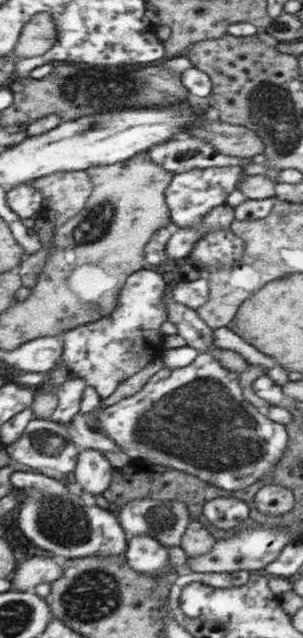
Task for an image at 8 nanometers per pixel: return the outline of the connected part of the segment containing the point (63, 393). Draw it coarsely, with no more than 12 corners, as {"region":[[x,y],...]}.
{"region":[[77,375],[58,387],[49,419],[63,425],[80,411],[87,382]]}

